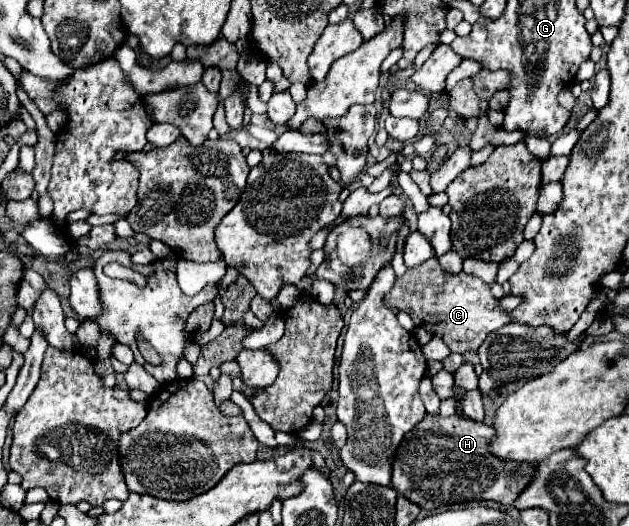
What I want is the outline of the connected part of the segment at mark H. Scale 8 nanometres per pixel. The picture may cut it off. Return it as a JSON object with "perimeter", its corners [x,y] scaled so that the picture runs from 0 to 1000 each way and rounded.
{"perimeter":[[[676,791],[657,821],[644,829],[625,878],[625,928],[679,970],[704,970],[717,958],[749,954],[793,954],[812,962],[822,939],[841,924],[854,882],[797,878],[777,863],[777,840],[784,840],[787,817],[768,802],[752,802],[736,791]]]}

